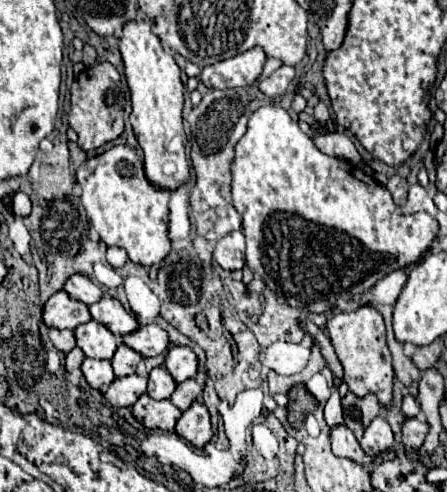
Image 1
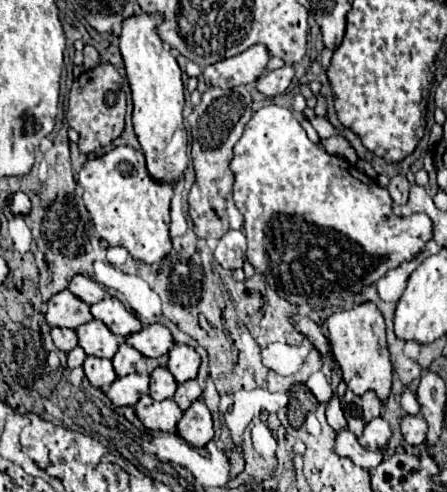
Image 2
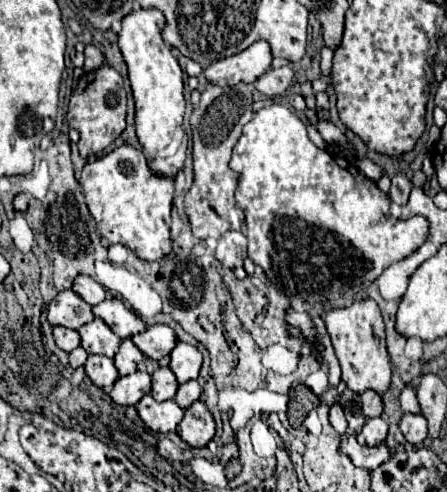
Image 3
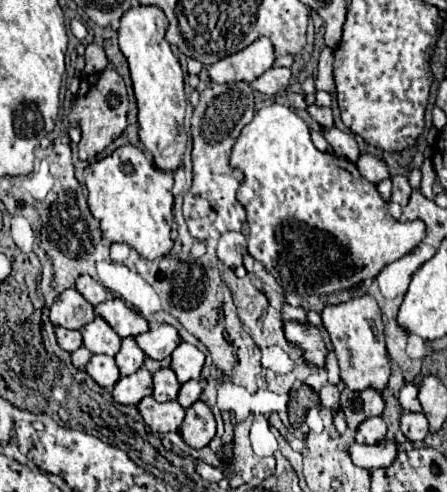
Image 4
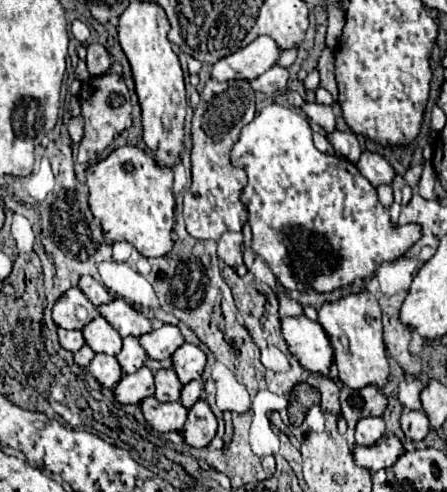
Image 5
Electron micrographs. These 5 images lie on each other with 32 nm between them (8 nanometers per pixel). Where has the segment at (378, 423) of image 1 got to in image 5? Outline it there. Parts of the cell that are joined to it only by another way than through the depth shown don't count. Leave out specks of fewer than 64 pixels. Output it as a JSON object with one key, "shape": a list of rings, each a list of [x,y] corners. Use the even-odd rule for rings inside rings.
{"shape":[[[364,418],[356,426],[356,444],[372,446],[384,436],[384,432],[386,432],[386,426],[382,418]]]}

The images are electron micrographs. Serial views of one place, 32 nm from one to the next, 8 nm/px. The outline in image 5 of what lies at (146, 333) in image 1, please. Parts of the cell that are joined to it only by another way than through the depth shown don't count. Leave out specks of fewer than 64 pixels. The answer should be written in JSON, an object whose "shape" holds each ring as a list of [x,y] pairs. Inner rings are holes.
{"shape":[[[162,324],[156,326],[152,332],[142,334],[140,338],[142,348],[146,350],[146,354],[154,360],[166,360],[172,356],[172,352],[176,348],[180,348],[180,344],[184,344],[184,338],[180,334],[180,330],[172,324]]]}

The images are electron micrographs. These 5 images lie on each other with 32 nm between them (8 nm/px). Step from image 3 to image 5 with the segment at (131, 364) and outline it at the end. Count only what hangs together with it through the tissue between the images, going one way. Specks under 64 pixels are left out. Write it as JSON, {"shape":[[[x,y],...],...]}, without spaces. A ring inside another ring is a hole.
{"shape":[[[134,336],[124,338],[122,350],[116,354],[116,360],[118,360],[118,364],[120,364],[120,368],[122,368],[124,374],[132,374],[138,368],[142,368],[144,362],[146,362],[146,358],[148,356],[146,356],[144,348],[140,348],[140,342]]]}

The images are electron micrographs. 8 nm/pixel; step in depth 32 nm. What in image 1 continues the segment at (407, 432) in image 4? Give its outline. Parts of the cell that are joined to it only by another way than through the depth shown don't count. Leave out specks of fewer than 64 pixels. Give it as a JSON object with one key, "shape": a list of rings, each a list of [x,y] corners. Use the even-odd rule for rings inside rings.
{"shape":[[[406,418],[402,426],[402,444],[406,450],[418,450],[428,434],[428,424],[422,418]]]}

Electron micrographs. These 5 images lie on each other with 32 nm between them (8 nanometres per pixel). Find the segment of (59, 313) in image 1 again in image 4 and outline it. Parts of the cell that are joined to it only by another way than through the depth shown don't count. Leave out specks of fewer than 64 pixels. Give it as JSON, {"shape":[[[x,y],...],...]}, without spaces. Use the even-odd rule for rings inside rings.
{"shape":[[[74,288],[64,290],[54,300],[54,304],[50,306],[50,322],[54,326],[64,326],[64,328],[70,328],[70,330],[80,330],[82,326],[86,326],[94,318],[96,318],[94,306],[88,304],[84,300],[84,296],[80,296],[80,292],[76,292]]]}

